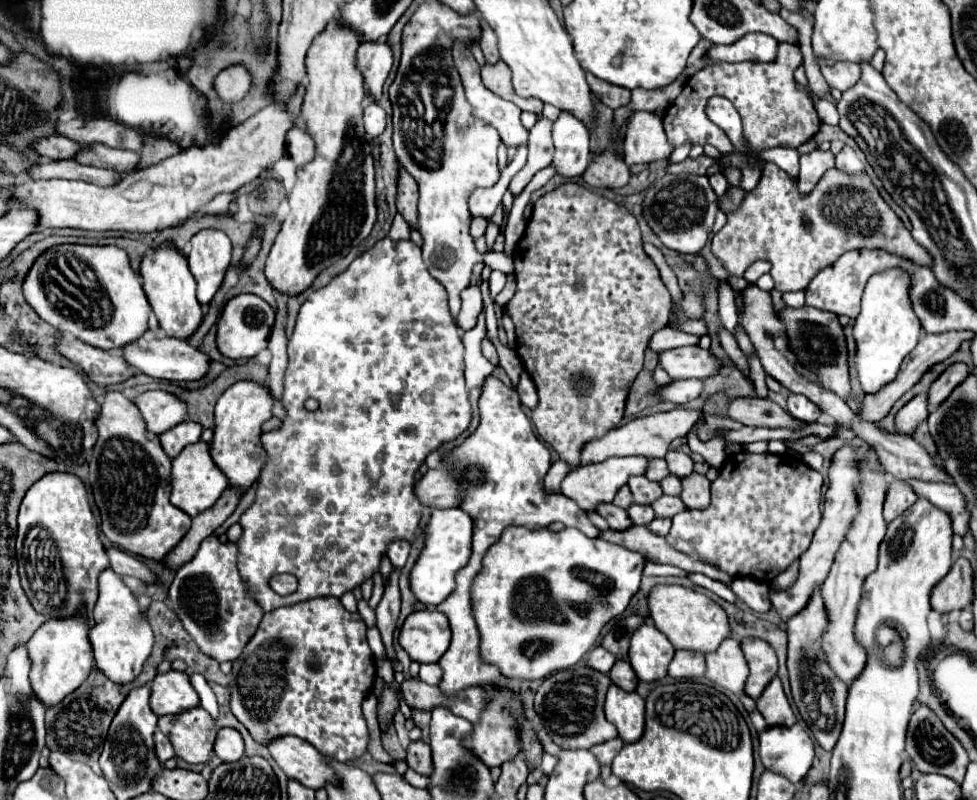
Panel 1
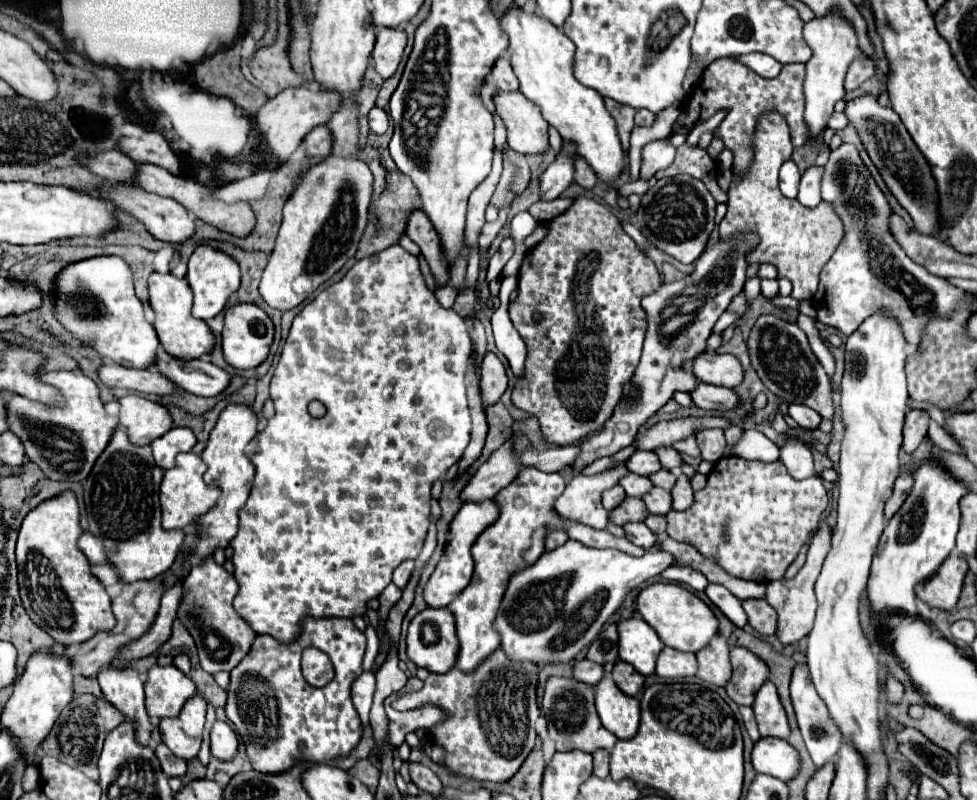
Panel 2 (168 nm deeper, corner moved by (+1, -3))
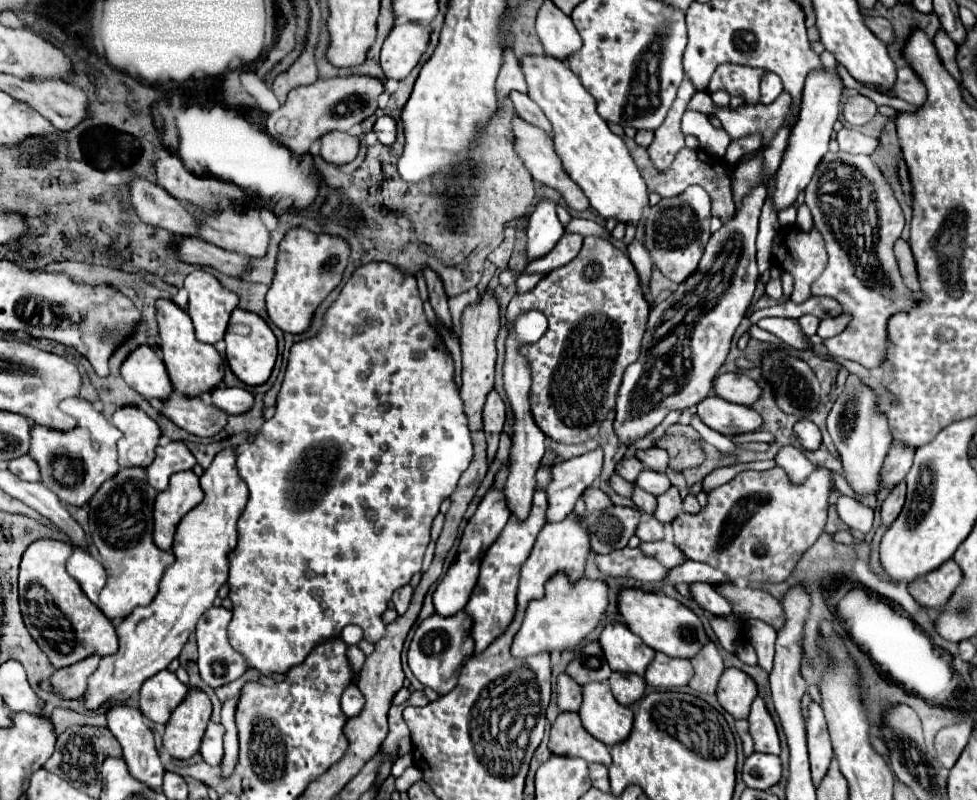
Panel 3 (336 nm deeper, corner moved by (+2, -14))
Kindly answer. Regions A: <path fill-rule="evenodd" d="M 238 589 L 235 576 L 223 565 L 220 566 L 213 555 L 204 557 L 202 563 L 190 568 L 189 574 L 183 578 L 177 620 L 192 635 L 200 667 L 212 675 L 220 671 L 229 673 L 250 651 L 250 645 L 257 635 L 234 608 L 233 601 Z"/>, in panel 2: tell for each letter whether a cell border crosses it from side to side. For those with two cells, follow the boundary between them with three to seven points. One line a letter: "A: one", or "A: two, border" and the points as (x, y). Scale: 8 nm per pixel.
A: one

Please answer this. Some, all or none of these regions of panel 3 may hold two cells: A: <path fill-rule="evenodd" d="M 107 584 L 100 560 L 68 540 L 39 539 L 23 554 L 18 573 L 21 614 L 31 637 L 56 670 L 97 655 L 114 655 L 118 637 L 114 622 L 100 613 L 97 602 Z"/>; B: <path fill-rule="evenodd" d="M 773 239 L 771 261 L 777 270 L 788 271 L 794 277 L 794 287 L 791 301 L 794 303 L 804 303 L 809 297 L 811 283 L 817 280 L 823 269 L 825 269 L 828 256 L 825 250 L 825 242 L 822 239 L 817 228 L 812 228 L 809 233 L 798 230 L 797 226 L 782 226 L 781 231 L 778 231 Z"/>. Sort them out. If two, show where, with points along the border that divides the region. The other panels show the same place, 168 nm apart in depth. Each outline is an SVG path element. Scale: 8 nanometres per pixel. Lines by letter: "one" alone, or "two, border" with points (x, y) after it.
A: two, border (72, 544), (72, 551), (65, 564), (66, 572), (78, 584), (82, 592), (95, 604)
B: one

